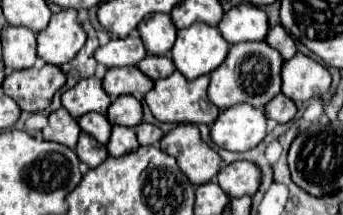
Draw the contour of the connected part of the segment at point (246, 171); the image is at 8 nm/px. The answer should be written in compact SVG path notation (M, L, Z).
M233 162L217 174L217 180L231 198L255 196L261 184L261 168L251 162Z

